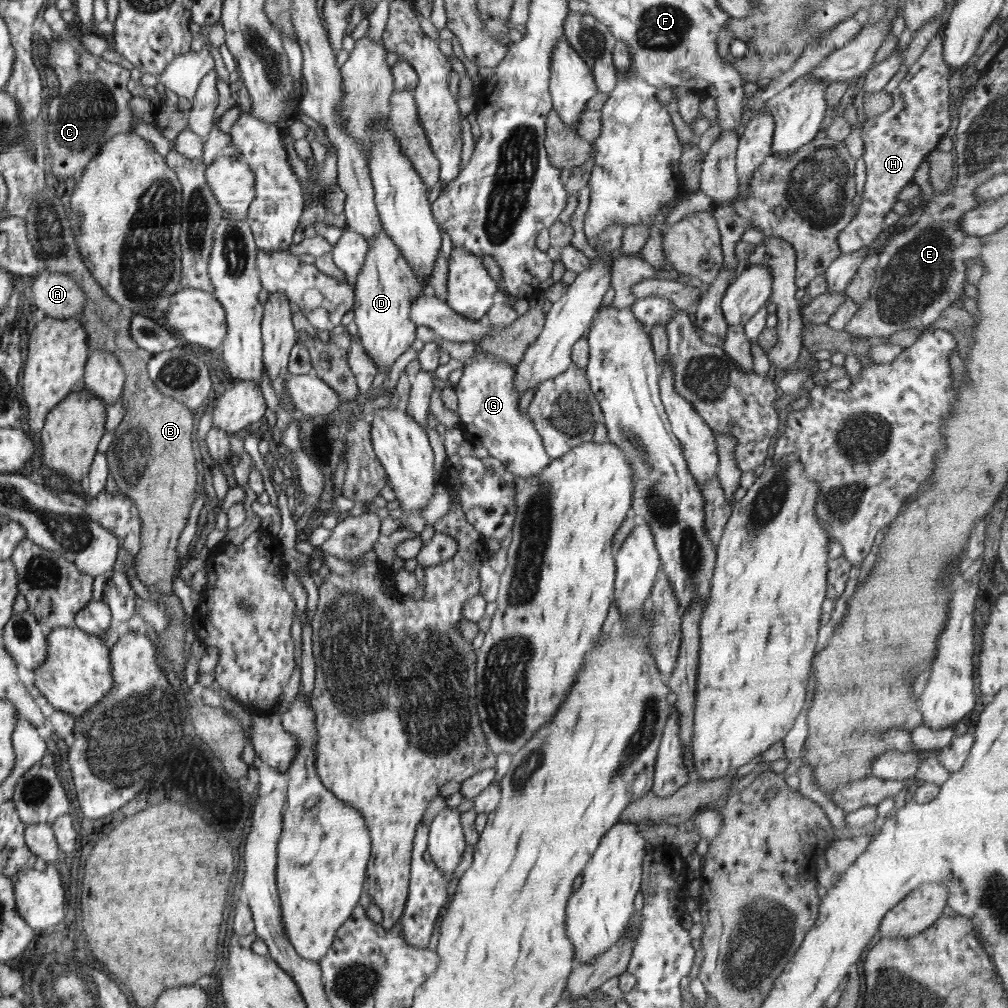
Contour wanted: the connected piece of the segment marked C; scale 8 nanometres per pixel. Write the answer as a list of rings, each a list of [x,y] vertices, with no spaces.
[[[54,4],[49,5],[43,20],[54,32],[54,41],[49,47],[49,64],[60,80],[58,98],[52,100],[48,110],[46,142],[52,154],[52,172],[67,180],[74,174],[82,174],[102,150],[103,144],[116,135],[127,135],[132,131],[136,119],[129,107],[129,100],[134,97],[127,89],[131,82],[130,71],[96,56],[96,52],[87,51],[84,47],[85,28],[77,20],[64,20],[64,13]]]

